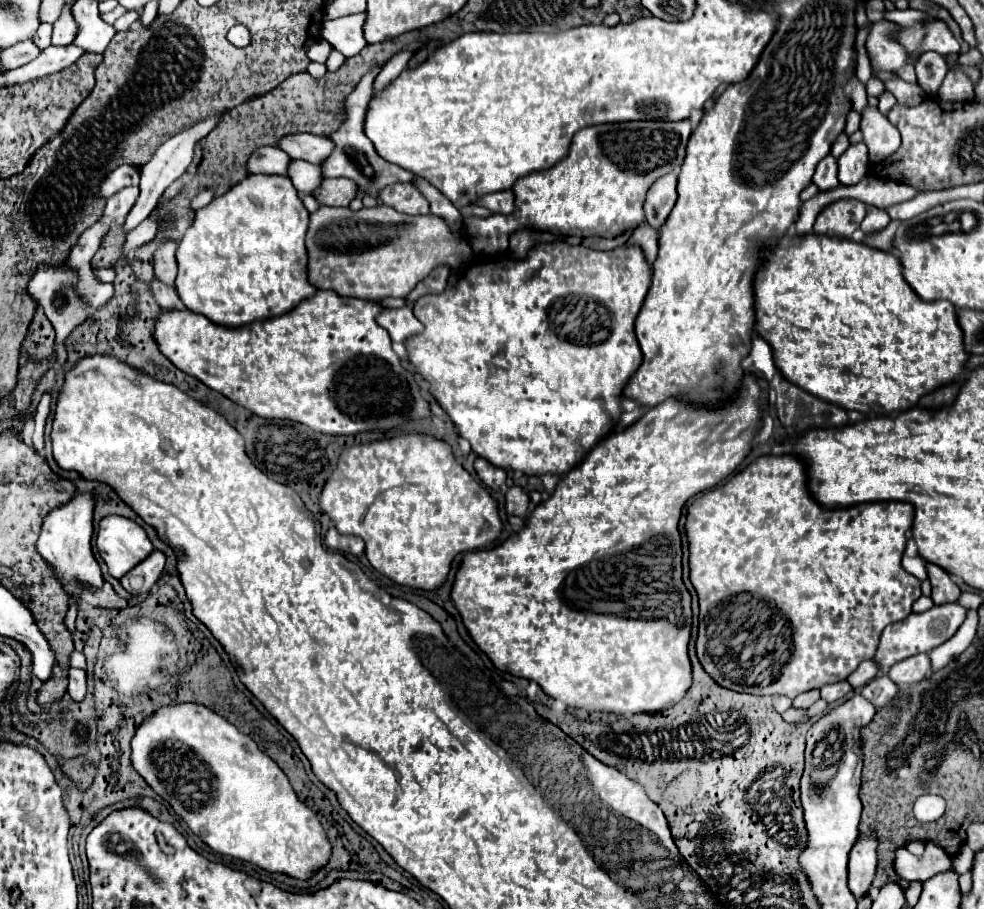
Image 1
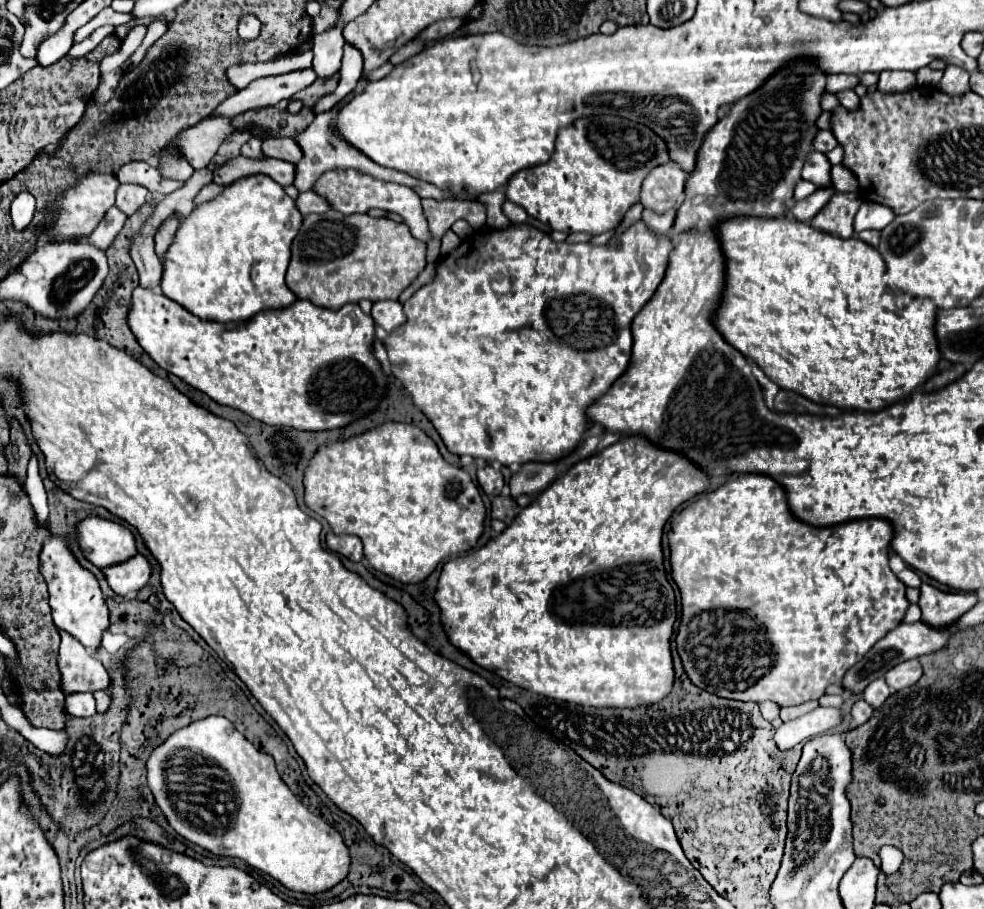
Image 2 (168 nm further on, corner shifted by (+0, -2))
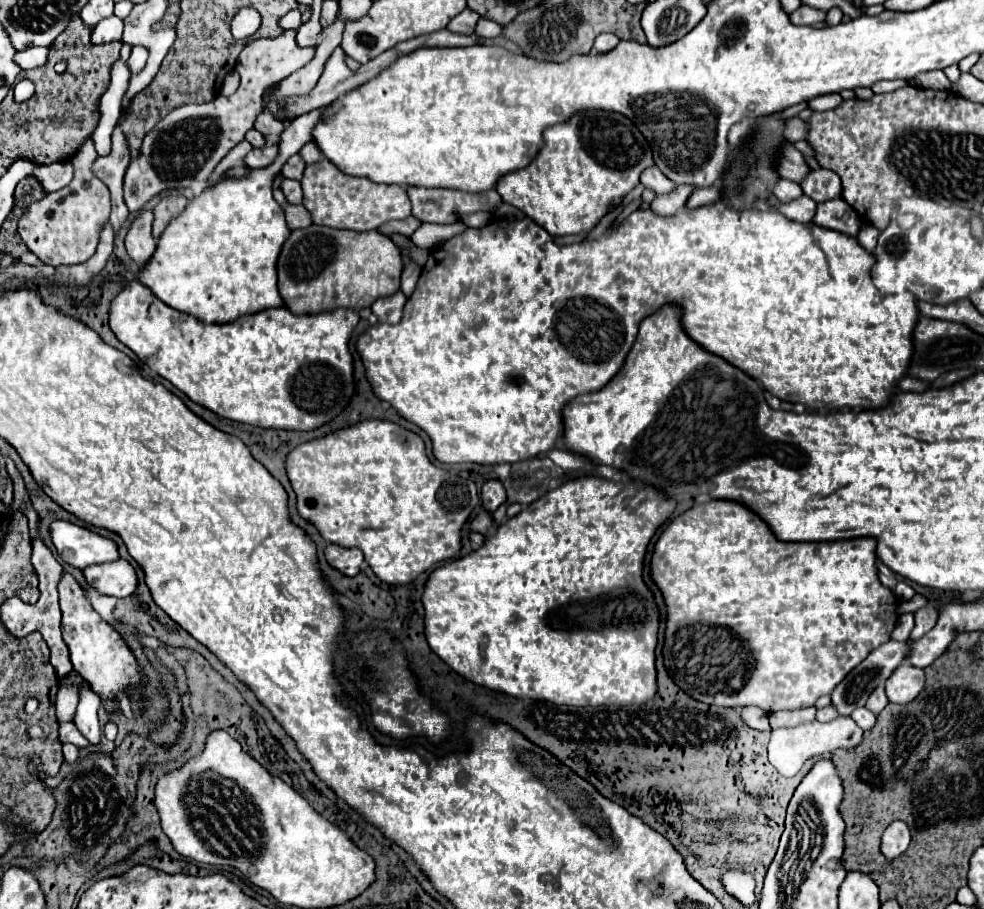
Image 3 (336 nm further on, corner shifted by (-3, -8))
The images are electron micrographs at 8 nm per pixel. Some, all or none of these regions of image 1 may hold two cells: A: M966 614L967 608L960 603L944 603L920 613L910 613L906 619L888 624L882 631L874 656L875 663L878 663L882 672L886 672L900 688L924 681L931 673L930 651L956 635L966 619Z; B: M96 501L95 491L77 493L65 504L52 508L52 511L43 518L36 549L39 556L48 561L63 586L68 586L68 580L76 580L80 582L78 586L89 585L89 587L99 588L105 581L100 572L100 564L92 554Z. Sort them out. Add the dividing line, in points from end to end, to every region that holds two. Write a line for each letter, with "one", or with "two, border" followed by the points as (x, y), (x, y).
A: two, border (928, 653), (916, 653), (902, 659), (894, 663), (886, 672)
B: one

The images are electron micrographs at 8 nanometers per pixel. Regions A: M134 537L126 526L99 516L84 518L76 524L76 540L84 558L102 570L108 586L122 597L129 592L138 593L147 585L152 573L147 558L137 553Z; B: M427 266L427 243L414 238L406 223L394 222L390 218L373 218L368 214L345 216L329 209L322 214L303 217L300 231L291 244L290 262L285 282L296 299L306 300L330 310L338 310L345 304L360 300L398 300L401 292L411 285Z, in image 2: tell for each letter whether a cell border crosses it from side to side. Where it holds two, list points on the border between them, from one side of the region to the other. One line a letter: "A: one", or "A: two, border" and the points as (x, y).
A: two, border (136, 553), (130, 558), (104, 566), (101, 569)
B: one

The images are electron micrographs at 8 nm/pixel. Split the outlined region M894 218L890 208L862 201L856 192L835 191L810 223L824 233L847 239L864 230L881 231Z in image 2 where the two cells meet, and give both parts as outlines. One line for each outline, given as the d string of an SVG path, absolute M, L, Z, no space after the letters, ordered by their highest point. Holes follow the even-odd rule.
M837 192L831 194L828 203L814 218L811 225L824 233L835 234L841 238L855 236L853 222L862 198L856 192Z
M863 201L854 218L854 233L858 235L858 233L864 230L881 231L885 226L888 226L888 223L892 222L894 218L894 212L892 212L890 208L873 202Z

